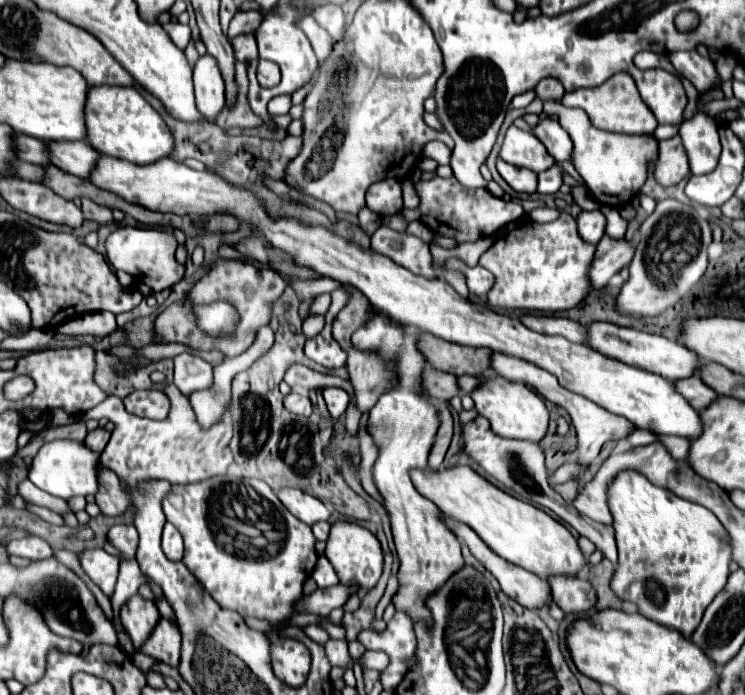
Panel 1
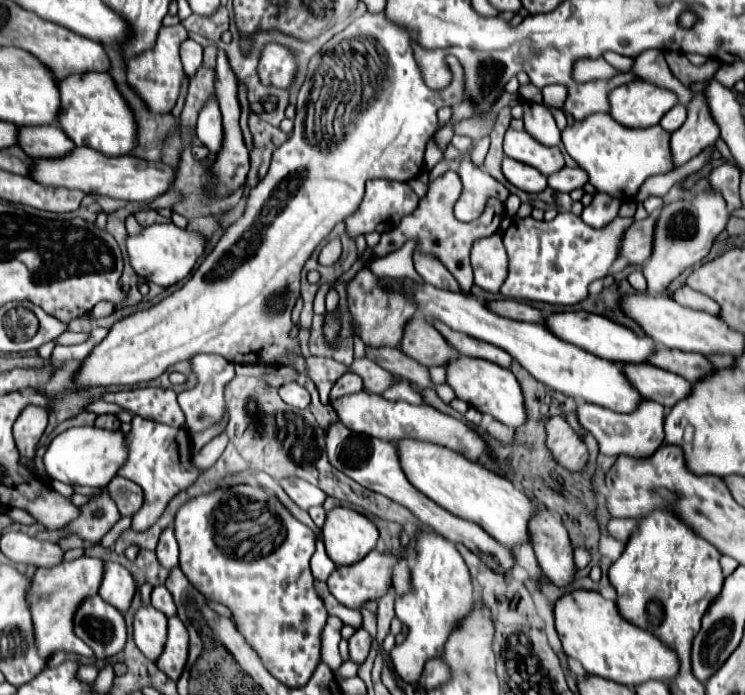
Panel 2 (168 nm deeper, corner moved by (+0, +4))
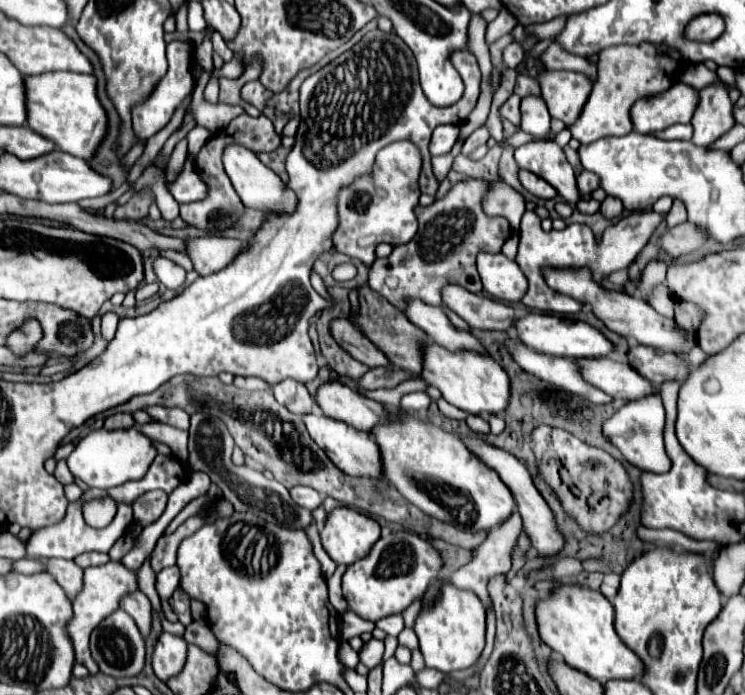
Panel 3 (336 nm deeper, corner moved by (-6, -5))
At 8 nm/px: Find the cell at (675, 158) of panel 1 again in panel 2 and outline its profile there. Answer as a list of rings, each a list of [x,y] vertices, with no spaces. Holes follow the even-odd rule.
[[[697,94],[691,104],[687,104],[689,116],[685,124],[671,134],[671,158],[675,168],[683,166],[691,158],[699,156],[705,148],[713,146],[719,128],[715,128],[715,122],[711,116],[707,116],[707,104],[703,100],[703,94]]]

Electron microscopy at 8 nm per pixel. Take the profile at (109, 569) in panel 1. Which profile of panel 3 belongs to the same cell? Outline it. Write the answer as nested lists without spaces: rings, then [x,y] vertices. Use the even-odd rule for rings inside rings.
[[[135,591],[135,593],[129,593],[123,601],[121,601],[121,607],[135,617],[141,633],[147,637],[151,633],[151,623],[153,623],[153,617],[151,617],[151,603],[147,599],[145,593],[141,591]]]

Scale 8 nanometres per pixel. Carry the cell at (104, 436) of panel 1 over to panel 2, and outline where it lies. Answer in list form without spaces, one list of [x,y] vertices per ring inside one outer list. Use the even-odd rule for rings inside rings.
[[[103,414],[103,416],[97,416],[95,420],[95,426],[97,428],[103,428],[103,430],[119,430],[119,420],[115,414]]]

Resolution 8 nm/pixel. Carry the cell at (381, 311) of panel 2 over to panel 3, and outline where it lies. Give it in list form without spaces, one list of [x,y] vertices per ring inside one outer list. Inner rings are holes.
[[[467,179],[461,183],[455,183],[449,193],[443,199],[437,199],[433,205],[429,207],[421,207],[417,205],[415,215],[419,221],[419,231],[417,235],[405,243],[405,245],[397,245],[393,247],[393,253],[387,259],[375,259],[371,269],[369,269],[369,287],[373,291],[377,291],[379,295],[383,295],[391,305],[397,305],[401,311],[405,309],[405,299],[413,297],[413,299],[421,299],[429,305],[441,305],[441,289],[449,283],[461,285],[467,291],[473,293],[481,293],[481,279],[475,267],[475,259],[479,253],[499,253],[503,243],[511,237],[511,225],[505,217],[489,217],[483,213],[483,193],[487,191],[487,183],[485,179]]]

